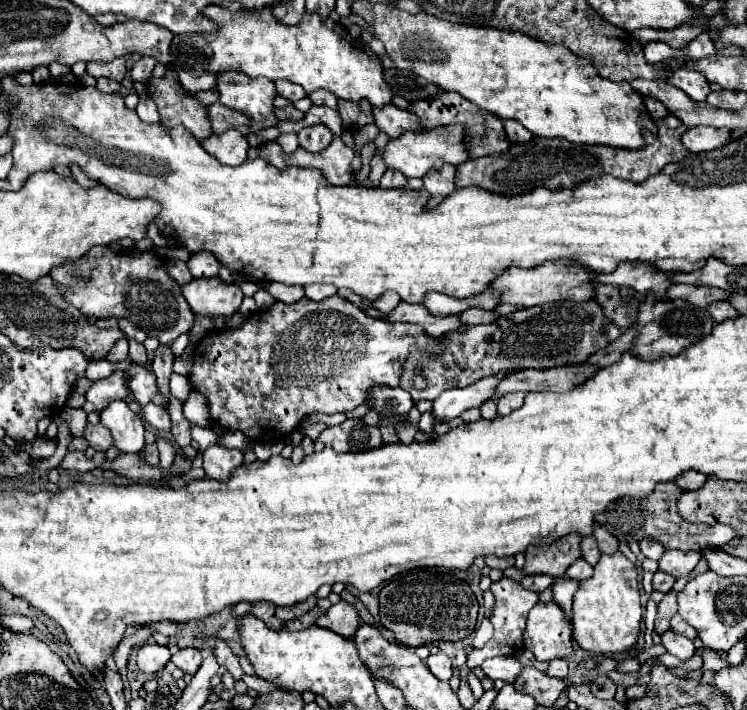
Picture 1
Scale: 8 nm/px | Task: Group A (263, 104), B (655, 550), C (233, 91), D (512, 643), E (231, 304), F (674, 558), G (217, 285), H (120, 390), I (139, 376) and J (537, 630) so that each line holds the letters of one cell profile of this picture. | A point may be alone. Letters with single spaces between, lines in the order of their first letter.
A C
B
D
E G
F
H
I
J

